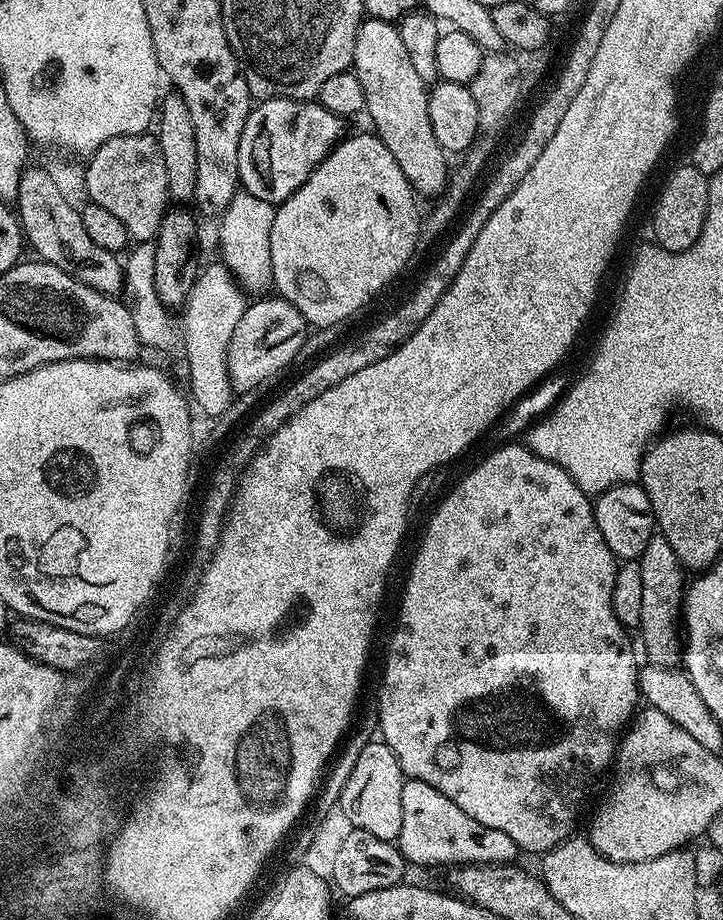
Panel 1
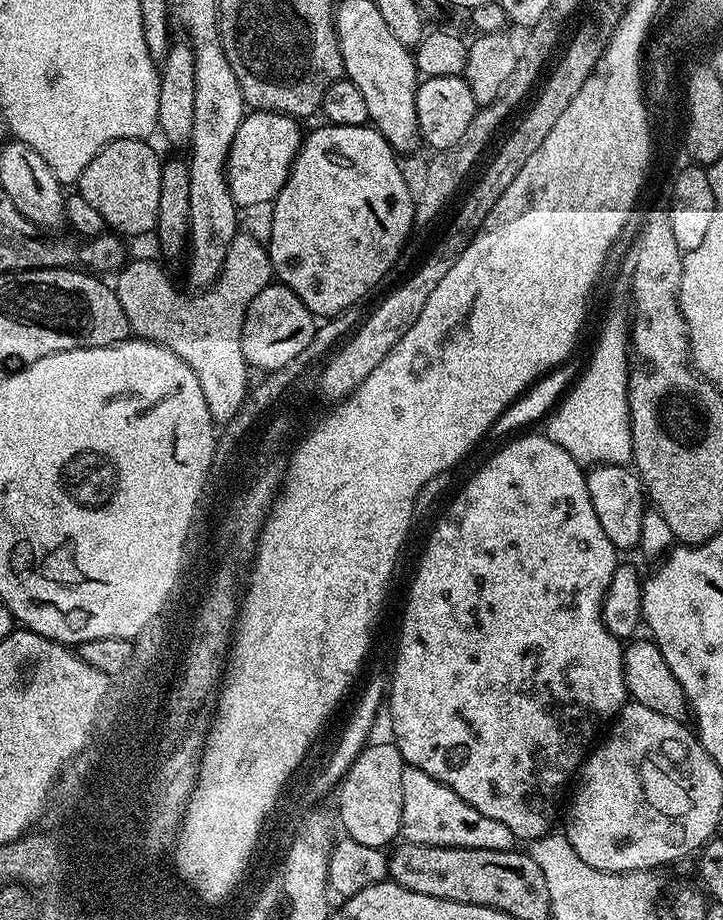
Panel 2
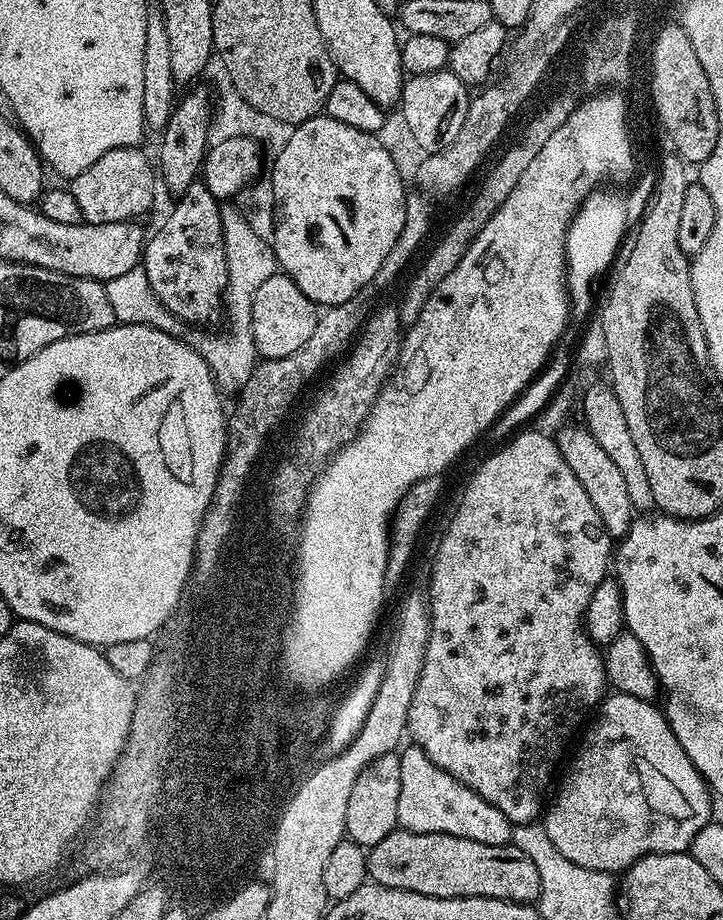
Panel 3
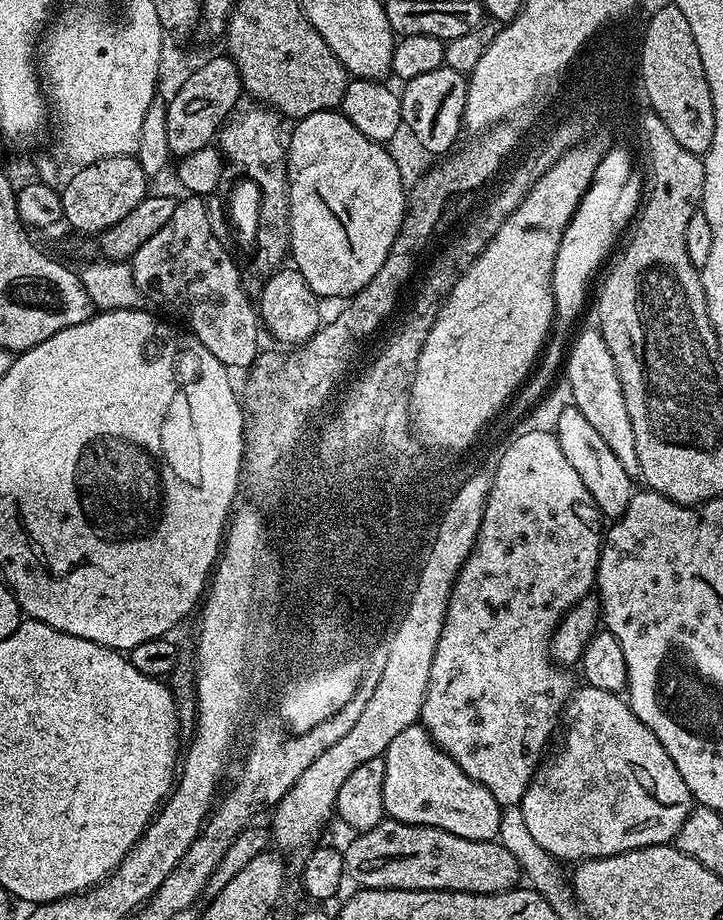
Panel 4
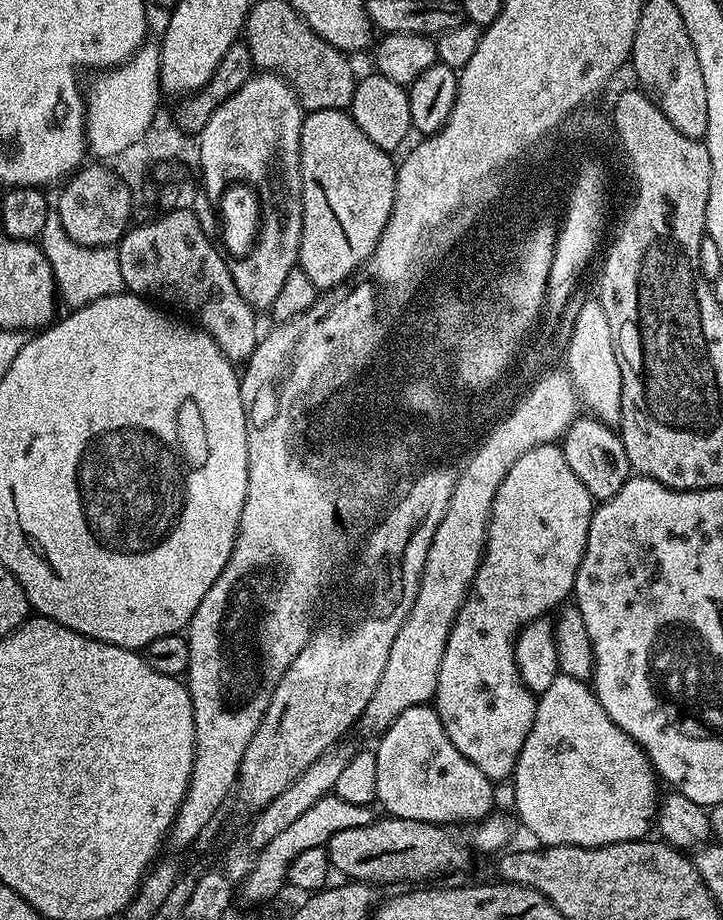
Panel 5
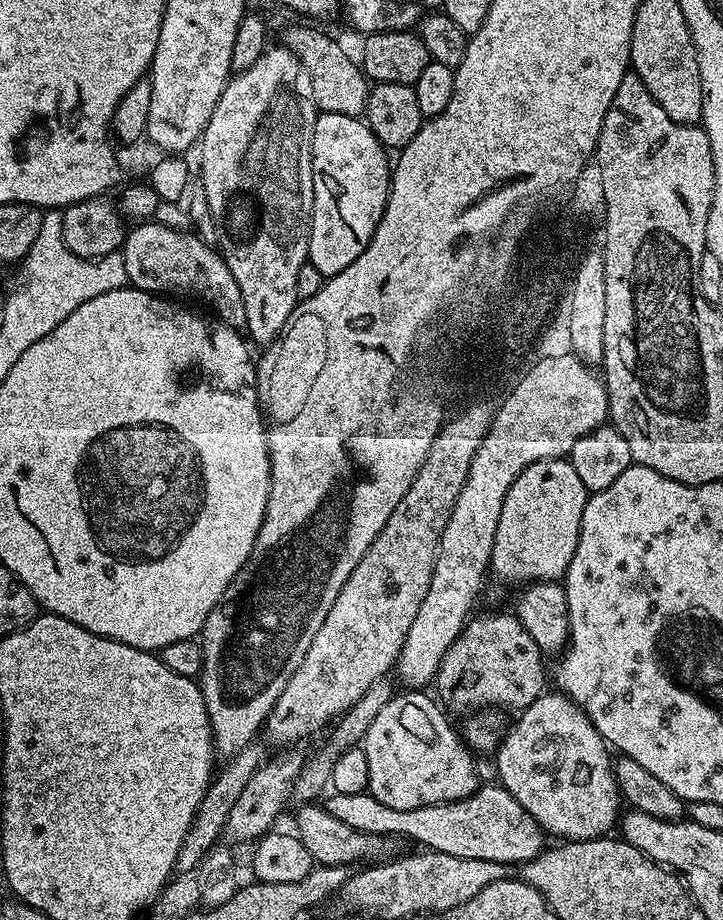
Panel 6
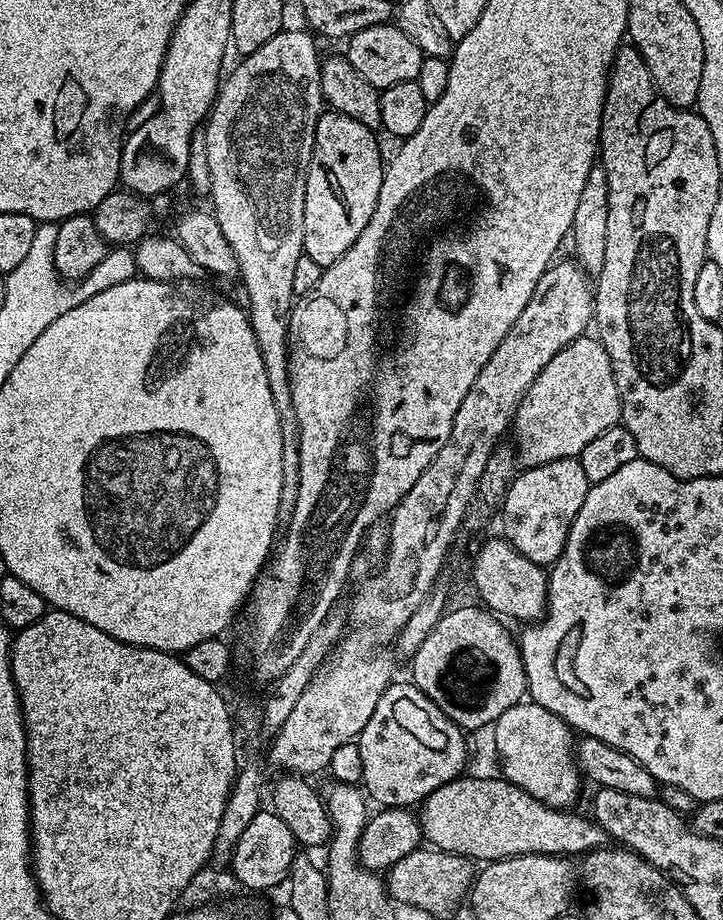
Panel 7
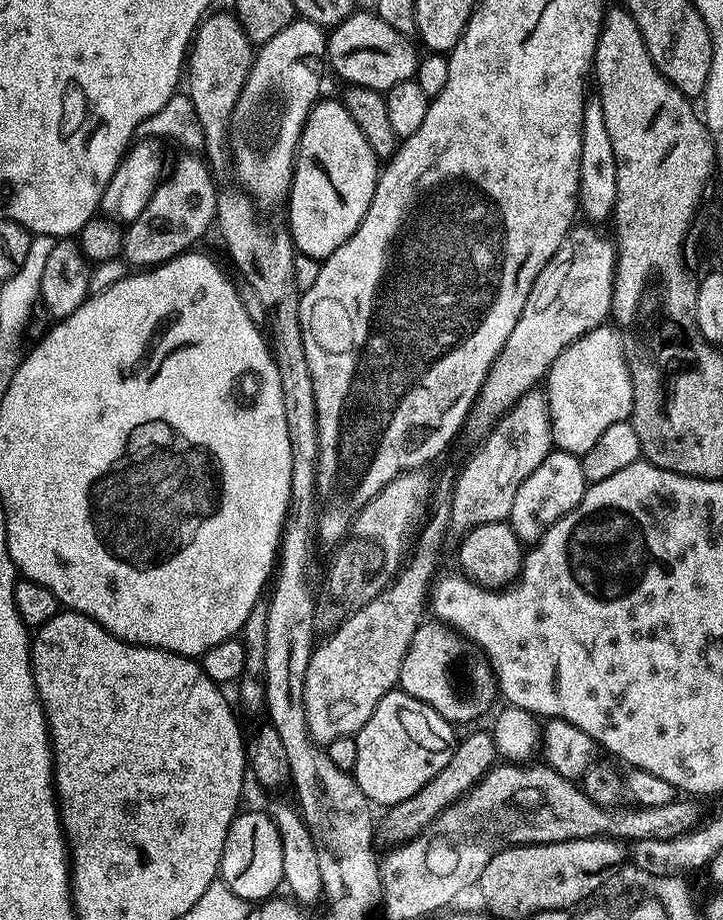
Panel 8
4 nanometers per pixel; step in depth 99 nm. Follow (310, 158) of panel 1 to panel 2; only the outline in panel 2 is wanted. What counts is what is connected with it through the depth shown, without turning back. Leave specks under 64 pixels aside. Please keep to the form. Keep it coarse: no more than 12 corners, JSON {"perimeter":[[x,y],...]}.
{"perimeter":[[252,110],[234,134],[228,186],[271,205],[302,143],[301,121]]}

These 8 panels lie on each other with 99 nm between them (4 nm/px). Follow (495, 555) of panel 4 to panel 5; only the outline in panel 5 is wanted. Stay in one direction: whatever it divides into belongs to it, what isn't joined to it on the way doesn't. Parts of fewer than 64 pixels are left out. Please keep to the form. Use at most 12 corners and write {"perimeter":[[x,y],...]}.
{"perimeter":[[559,443],[492,503],[434,707],[511,777],[537,697],[516,637],[573,595],[592,495]]}

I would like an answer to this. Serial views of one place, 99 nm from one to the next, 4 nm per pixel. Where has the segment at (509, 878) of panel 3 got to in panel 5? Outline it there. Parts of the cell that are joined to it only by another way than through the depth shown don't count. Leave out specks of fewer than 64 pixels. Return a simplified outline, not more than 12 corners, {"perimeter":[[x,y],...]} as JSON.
{"perimeter":[[397,816],[341,830],[329,865],[373,886],[467,866],[447,827]]}

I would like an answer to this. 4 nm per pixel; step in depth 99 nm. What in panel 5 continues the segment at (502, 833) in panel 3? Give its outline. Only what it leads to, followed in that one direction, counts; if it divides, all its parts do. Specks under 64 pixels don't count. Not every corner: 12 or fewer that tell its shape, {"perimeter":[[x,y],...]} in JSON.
{"perimeter":[[435,707],[402,710],[374,748],[388,816],[471,826],[493,781]]}

